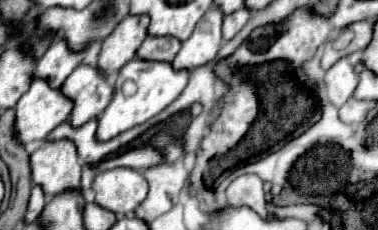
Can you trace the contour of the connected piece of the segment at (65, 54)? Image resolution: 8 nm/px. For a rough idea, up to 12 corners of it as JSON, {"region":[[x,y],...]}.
{"region":[[57,38],[37,60],[35,78],[53,88],[83,62],[83,50],[71,50]]}

